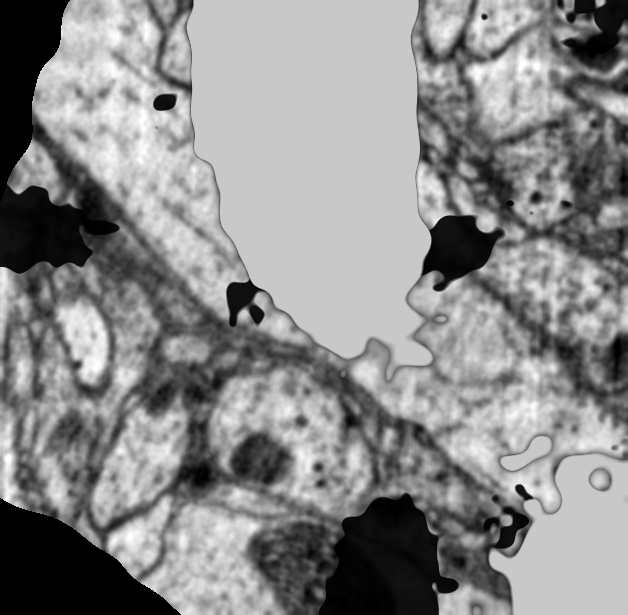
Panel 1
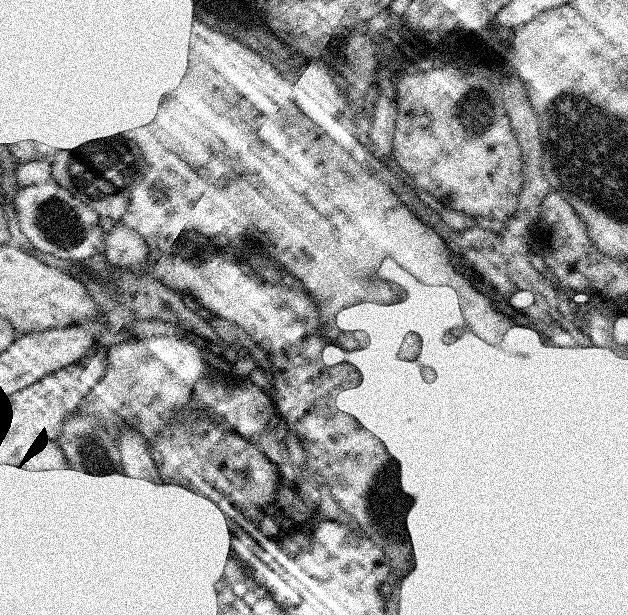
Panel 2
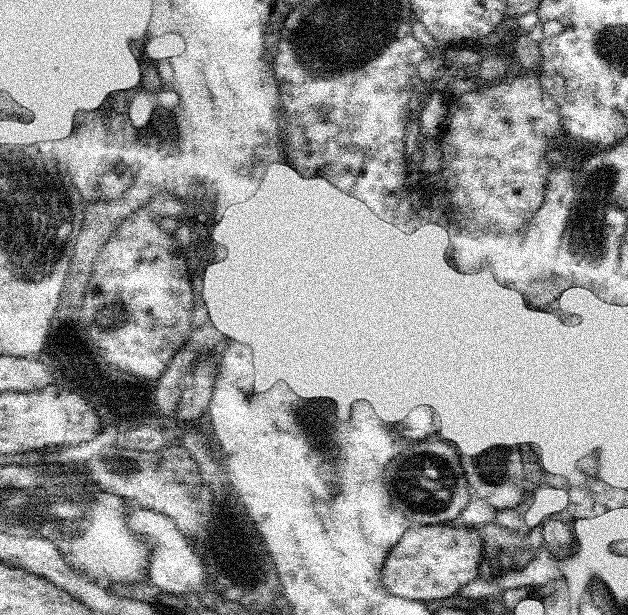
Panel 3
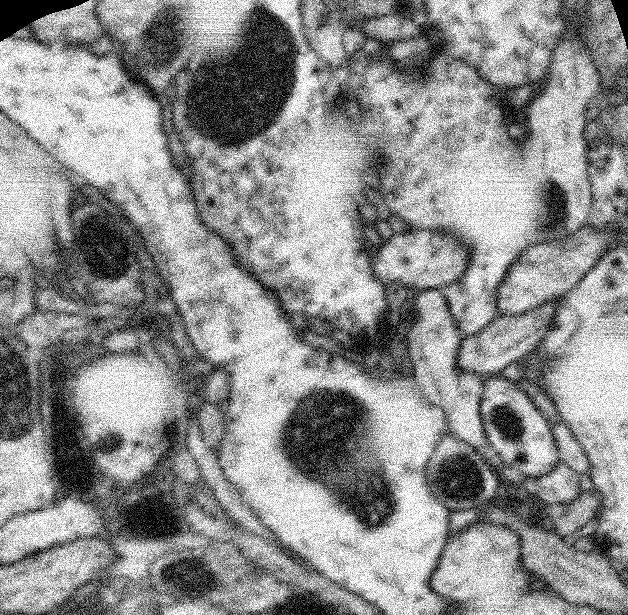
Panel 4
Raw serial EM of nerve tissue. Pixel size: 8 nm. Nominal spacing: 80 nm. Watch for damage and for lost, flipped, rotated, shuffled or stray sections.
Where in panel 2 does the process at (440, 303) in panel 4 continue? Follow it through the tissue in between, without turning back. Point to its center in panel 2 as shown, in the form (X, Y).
(121, 246)

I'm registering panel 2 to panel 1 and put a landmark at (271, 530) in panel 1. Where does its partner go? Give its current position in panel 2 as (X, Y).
(549, 118)

